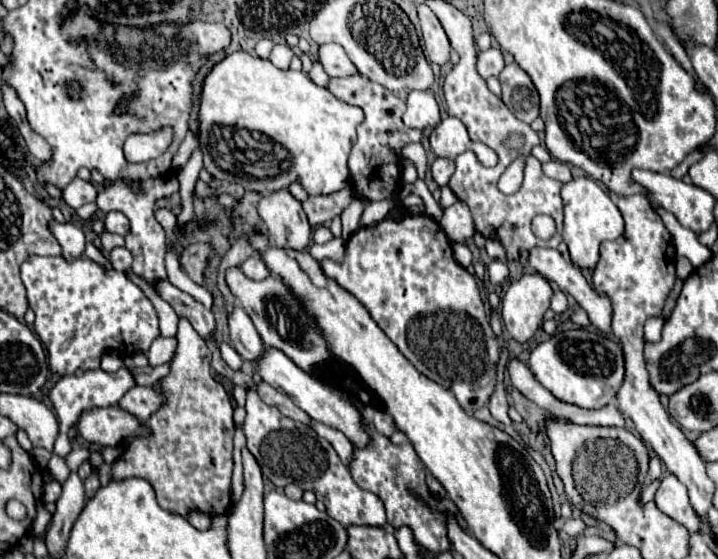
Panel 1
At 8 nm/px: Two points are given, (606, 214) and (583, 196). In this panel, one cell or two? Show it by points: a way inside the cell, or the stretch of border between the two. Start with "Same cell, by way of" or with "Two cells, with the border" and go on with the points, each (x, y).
Same cell, by way of (594, 208)

